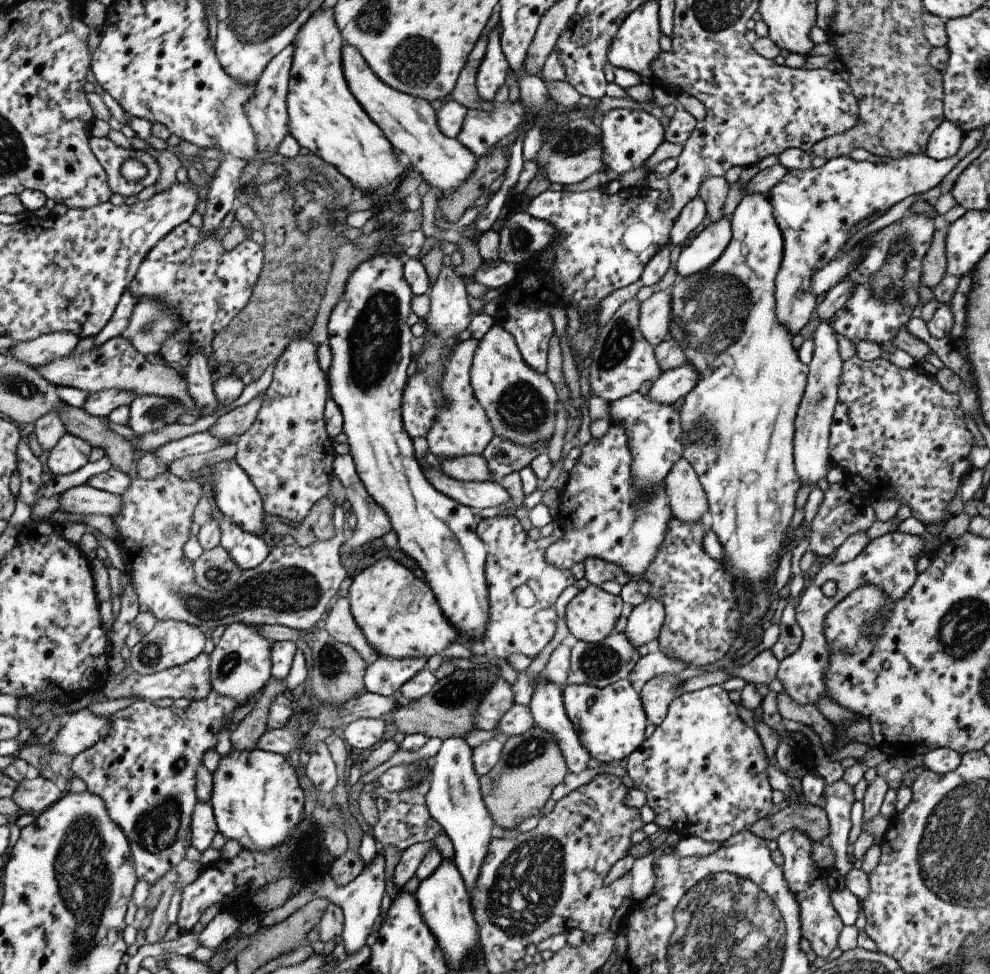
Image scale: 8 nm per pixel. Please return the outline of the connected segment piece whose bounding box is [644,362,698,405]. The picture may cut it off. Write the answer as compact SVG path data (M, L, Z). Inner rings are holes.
M686 362L678 368L663 371L644 396L663 405L673 405L692 390L697 380L692 363Z

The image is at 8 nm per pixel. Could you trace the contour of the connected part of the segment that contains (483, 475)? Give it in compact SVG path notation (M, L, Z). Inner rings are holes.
M480 455L437 458L441 470L459 481L490 481L487 460Z

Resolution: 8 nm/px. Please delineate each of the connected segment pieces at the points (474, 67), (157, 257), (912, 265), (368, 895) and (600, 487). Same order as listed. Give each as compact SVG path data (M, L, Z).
M480 37L475 44L474 50L470 53L467 63L460 71L456 86L451 92L449 98L459 102L467 109L480 109L481 111L494 111L497 105L492 101L485 101L479 95L476 86L476 75L484 58L488 37Z
M188 221L179 224L148 251L138 267L136 276L129 284L128 289L132 291L134 298L156 297L165 305L176 307L181 314L183 325L158 349L158 353L164 357L168 365L188 355L192 347L200 347L202 350L212 344L215 336L227 328L252 296L263 267L264 245L250 237L236 245L231 252L226 252L222 247L222 234L223 232L203 235L198 227L191 226Z
M909 211L894 223L869 233L859 243L866 245L863 257L842 281L853 283L852 296L829 320L832 328L850 342L870 341L890 345L895 334L911 319L912 310L920 302L918 288L922 278L923 260L930 248L934 217Z
M377 852L374 858L362 869L362 872L345 887L336 886L334 879L328 874L323 879L317 880L311 885L306 885L298 894L290 897L281 907L259 914L260 926L271 927L283 921L292 913L295 913L301 906L316 898L317 895L326 897L343 910L345 922L343 924L342 940L345 944L345 954L348 956L366 944L366 938L373 932L372 926L376 922L376 917L386 908L384 868L384 855Z
M615 421L602 438L592 438L581 448L578 464L569 471L569 480L563 489L559 490L559 516L566 522L562 522L563 537L546 549L545 557L551 565L570 569L576 562L596 557L619 565L622 570L621 577L625 581L629 579L636 581L644 574L663 543L668 521L673 514L665 493L664 482L648 501L640 503L637 500L639 493L633 485L631 464L632 455L624 427Z

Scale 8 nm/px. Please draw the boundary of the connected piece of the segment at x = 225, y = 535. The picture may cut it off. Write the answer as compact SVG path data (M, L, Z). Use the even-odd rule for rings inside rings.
M219 516L222 545L232 560L242 569L248 570L258 566L268 555L270 550L263 538L243 531L230 519Z

